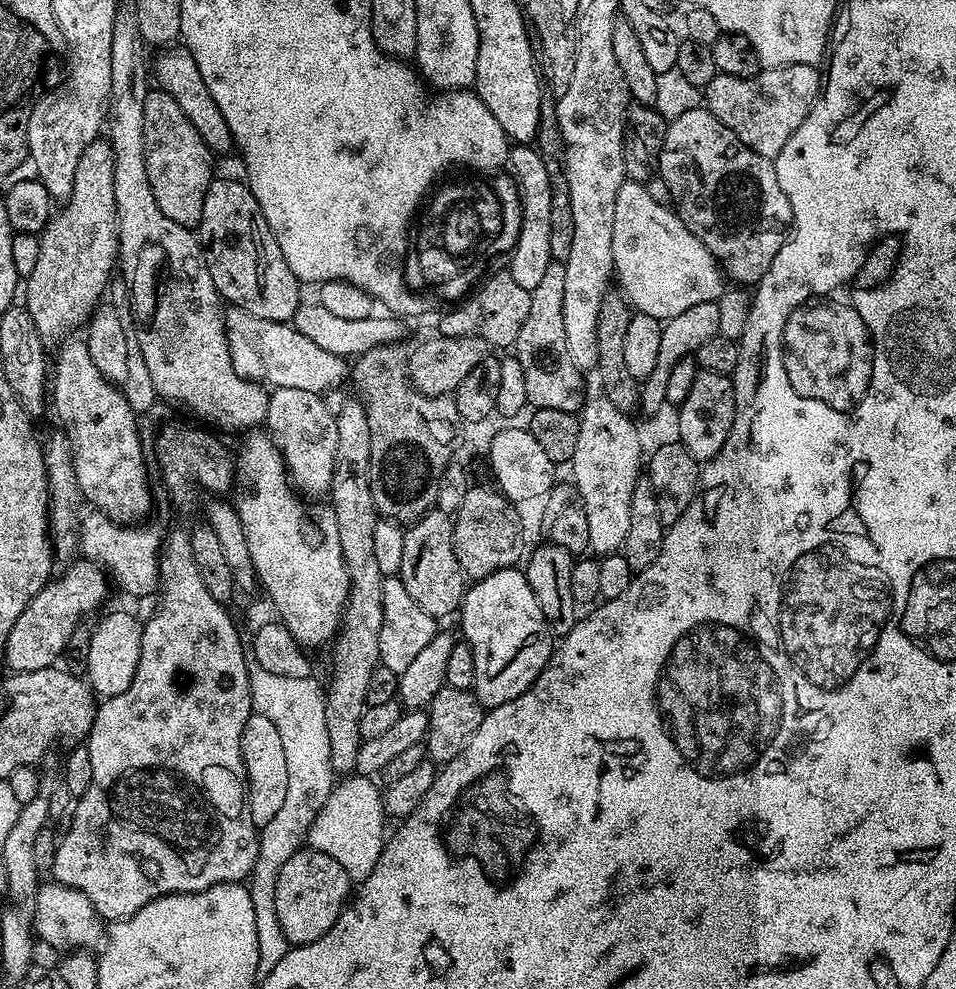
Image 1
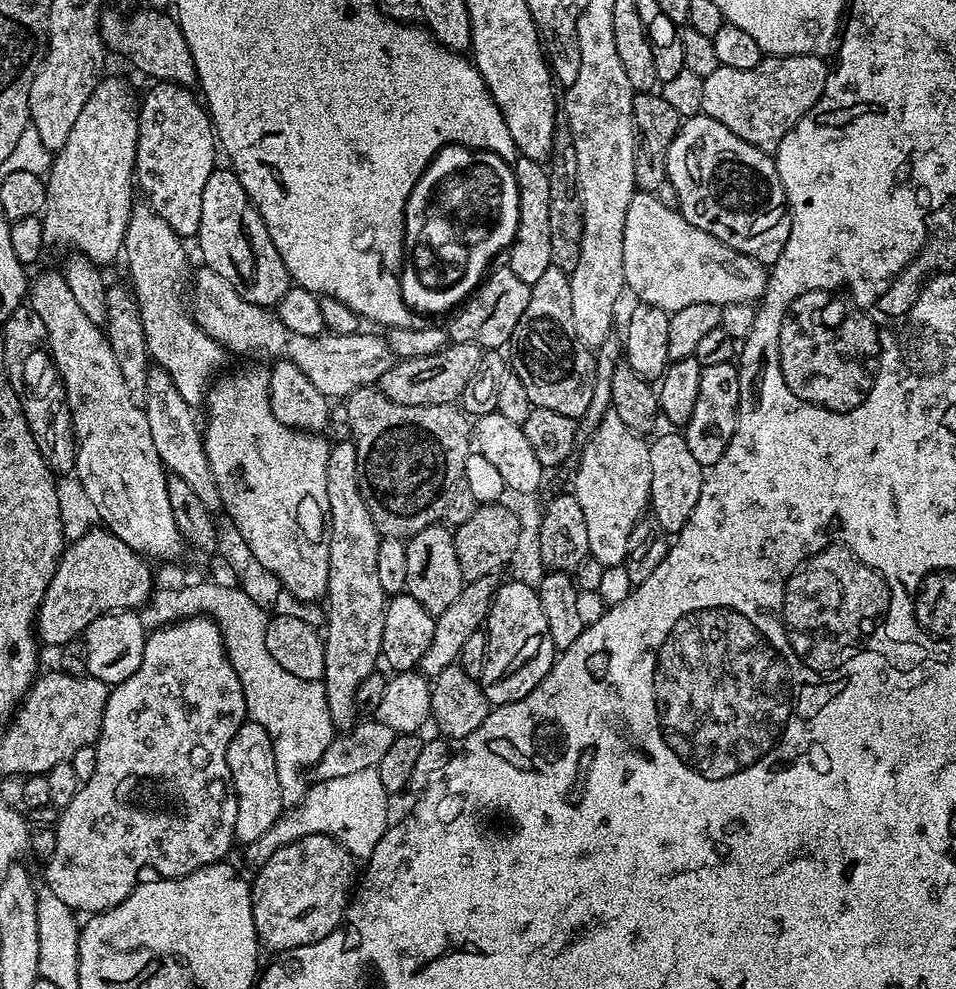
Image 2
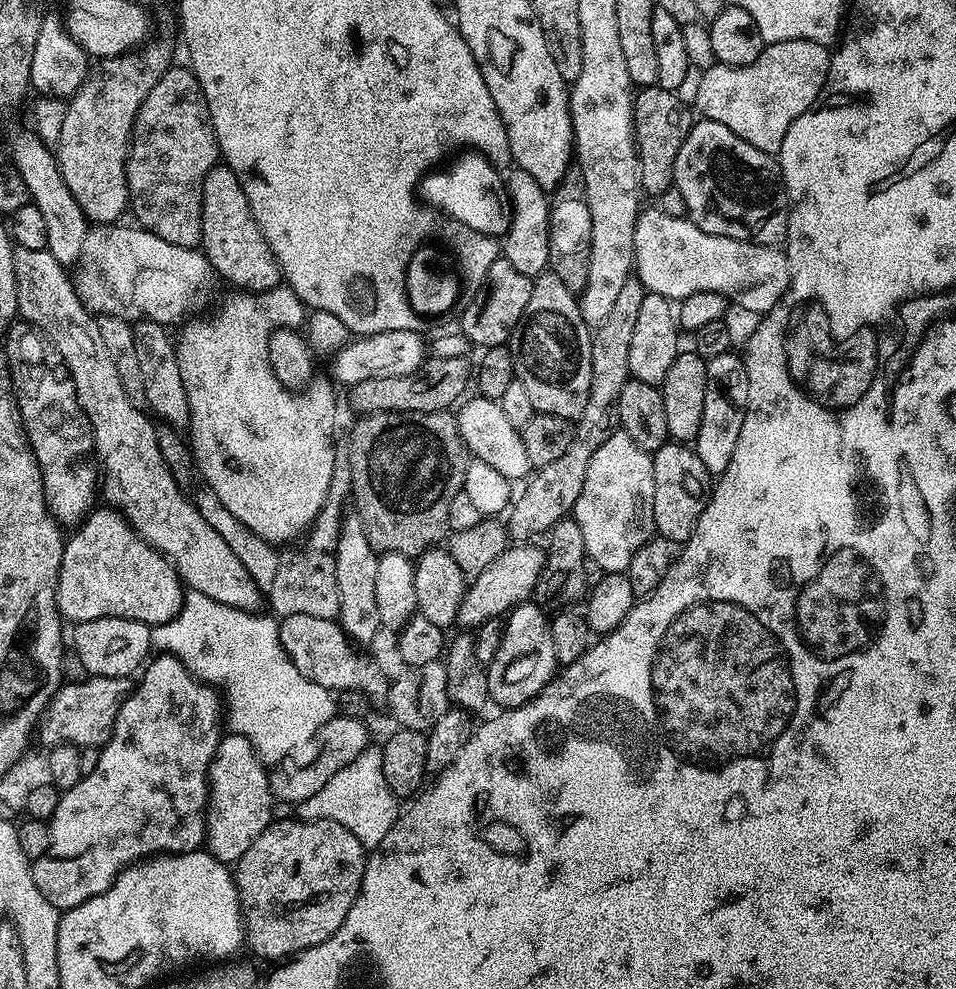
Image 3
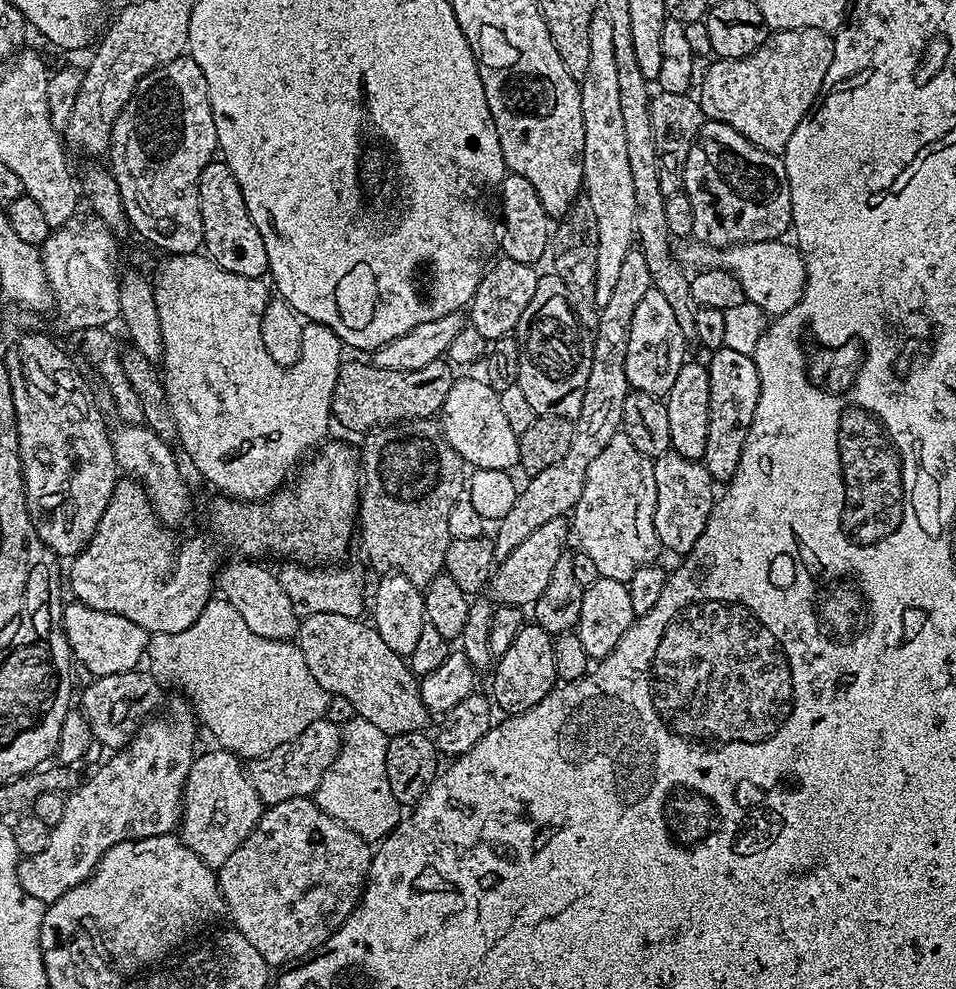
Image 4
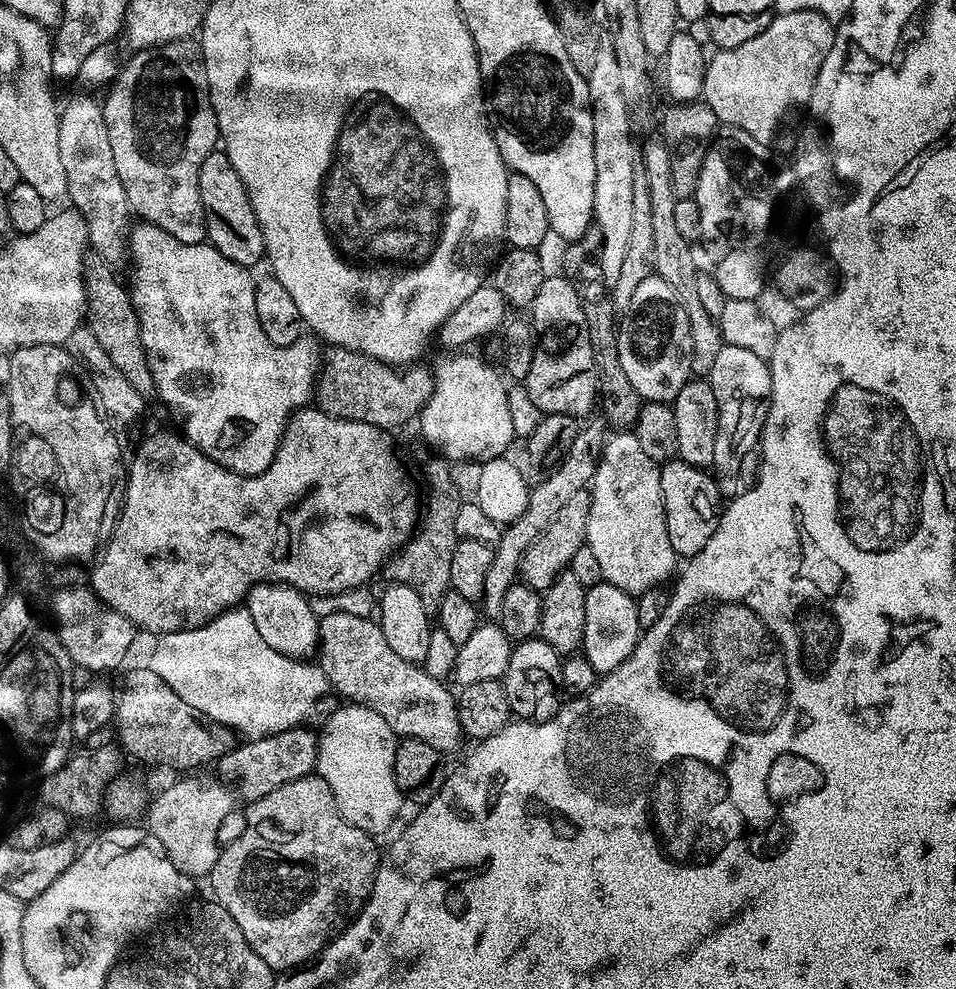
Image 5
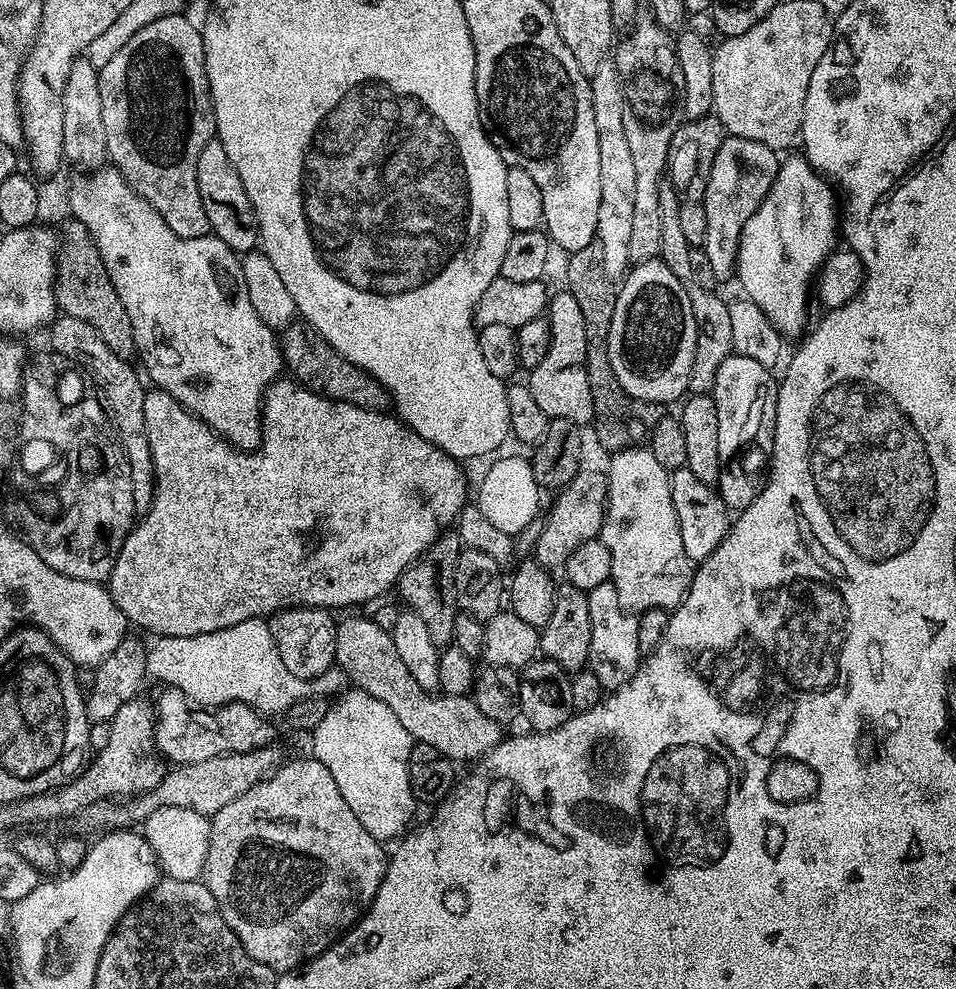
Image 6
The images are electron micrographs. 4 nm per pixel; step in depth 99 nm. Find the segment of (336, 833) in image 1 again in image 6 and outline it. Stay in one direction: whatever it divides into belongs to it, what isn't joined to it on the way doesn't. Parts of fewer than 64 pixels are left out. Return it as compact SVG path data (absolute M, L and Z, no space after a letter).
M357 687L345 691L335 702L329 703L326 718L318 722L318 726L310 733L310 740L312 740L311 755L318 762L322 762L326 770L330 770L334 782L338 782L338 790L342 790L342 798L346 798L346 806L354 810L354 818L358 818L358 822L366 826L366 830L375 840L395 841L413 823L412 811L418 808L418 801L410 790L408 759L414 741L385 702L380 702L378 698Z

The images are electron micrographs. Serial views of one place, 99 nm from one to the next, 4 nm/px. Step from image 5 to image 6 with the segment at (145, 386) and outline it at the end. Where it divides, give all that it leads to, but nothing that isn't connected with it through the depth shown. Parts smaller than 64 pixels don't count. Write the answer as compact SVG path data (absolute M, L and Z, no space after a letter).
M75 218L69 221L64 236L62 232L62 243L58 248L57 309L65 316L82 318L86 326L94 326L102 342L106 342L110 350L114 350L114 354L125 358L135 357L137 350L134 342L134 326L130 326L126 306L122 306L122 298L118 298L118 290L114 290L114 282L110 282L110 274L106 274L102 254L98 254L98 246L86 230L86 226Z

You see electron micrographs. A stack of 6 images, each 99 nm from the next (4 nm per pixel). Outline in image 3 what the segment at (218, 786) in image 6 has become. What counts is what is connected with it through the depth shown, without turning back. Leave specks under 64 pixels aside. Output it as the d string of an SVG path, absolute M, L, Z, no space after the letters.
M339 714L333 716L330 722L326 722L316 731L310 742L283 757L277 763L280 765L269 771L268 781L273 797L277 801L285 800L292 806L299 806L306 798L318 794L318 790L322 790L322 786L326 786L326 782L330 782L330 778L338 774L338 770L350 766L350 762L354 762L354 758L358 758L358 754L362 754L365 748L369 747L370 740L364 726L364 720L355 720Z

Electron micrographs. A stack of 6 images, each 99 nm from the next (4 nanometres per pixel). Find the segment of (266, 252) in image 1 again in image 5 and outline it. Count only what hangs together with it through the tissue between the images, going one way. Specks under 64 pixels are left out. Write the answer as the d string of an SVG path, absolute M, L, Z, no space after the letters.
M217 150L202 162L202 170L198 170L198 190L204 207L204 221L208 227L207 243L216 248L230 262L251 269L265 259L264 239L258 226L258 218L250 206L250 198L246 186L242 186L242 178L238 178L238 170L230 162L228 155Z

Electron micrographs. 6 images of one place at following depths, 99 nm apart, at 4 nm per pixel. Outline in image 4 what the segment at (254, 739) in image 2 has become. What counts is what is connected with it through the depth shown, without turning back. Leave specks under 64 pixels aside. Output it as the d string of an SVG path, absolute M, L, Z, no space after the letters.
M219 746L213 749L213 752L201 751L197 755L190 766L190 774L184 779L184 803L178 835L182 843L190 850L194 850L194 854L198 854L198 858L202 858L202 862L206 862L209 868L219 870L226 862L226 858L230 858L230 854L234 854L234 850L238 850L238 846L242 846L248 835L256 829L262 805L254 786L248 781L241 757L233 752L226 752Z

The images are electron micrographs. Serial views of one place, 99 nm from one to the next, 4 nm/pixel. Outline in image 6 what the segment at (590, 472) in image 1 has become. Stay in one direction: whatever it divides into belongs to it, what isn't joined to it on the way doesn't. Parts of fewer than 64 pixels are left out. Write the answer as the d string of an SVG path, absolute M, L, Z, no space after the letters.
M647 446L623 448L611 457L608 478L608 505L599 540L610 554L611 583L618 590L618 602L627 612L677 608L692 585L694 561L682 550L682 536L670 498L669 469L654 458Z

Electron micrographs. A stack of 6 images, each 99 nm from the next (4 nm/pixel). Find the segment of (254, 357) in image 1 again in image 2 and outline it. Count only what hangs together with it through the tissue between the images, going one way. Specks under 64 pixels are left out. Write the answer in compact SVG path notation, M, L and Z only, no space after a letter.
M206 266L197 272L196 280L194 274L192 291L190 314L200 329L220 347L238 354L246 354L249 350L268 352L272 358L294 361L314 386L329 398L344 398L354 389L375 385L382 374L395 367L395 354L383 335L359 332L310 337L297 334L286 328L269 309L246 302L221 275L214 274Z

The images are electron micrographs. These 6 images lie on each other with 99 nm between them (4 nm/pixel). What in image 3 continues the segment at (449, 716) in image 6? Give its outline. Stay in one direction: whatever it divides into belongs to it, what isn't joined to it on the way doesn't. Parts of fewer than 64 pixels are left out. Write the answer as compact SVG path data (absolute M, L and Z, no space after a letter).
M292 614L283 617L279 625L280 644L294 662L298 672L308 681L331 692L360 692L369 697L369 701L374 704L387 701L389 679L385 678L368 657L356 652L358 650L335 619Z

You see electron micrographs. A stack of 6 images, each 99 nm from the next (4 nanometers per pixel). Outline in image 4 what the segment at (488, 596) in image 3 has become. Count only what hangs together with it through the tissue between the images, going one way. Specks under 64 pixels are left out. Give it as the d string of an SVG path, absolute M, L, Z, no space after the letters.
M563 516L550 518L522 546L510 550L510 554L505 560L499 561L498 571L490 581L490 596L493 601L500 604L515 604L517 606L535 605L536 599L550 586L550 578L554 574L554 566L558 566L560 560L565 559L564 547L570 544L570 524Z

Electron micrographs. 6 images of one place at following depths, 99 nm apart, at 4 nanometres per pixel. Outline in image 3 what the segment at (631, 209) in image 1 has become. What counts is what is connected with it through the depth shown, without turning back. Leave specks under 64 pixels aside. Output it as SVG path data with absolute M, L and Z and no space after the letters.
M644 210L636 217L632 255L635 279L639 280L648 292L667 296L673 302L684 300L690 294L717 292L731 303L763 314L771 312L772 307L788 290L788 257L779 247L706 234L691 220L675 220L670 218L670 214L662 214L658 210Z

